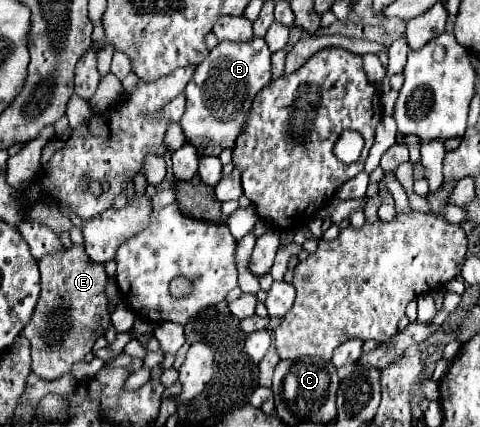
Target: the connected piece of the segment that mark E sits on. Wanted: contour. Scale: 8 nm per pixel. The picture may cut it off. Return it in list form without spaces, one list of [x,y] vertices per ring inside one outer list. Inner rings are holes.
[[[71,247],[57,255],[47,255],[39,261],[41,271],[41,295],[37,301],[37,307],[33,311],[33,317],[29,325],[25,325],[23,335],[31,343],[31,359],[33,359],[33,373],[37,373],[43,379],[57,379],[71,371],[73,363],[83,361],[85,355],[91,351],[95,339],[105,335],[105,329],[111,325],[111,311],[109,301],[105,295],[107,285],[107,273],[101,263],[89,261],[89,255],[85,253],[85,247]]]

